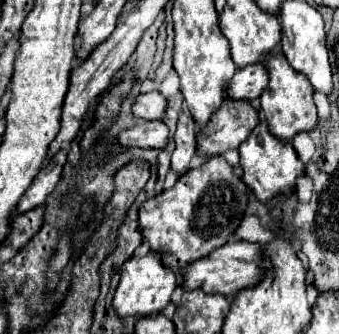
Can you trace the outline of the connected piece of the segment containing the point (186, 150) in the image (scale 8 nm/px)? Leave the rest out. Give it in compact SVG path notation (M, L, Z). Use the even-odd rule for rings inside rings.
M181 111L179 123L177 123L177 131L173 135L177 147L175 147L173 157L171 157L171 169L179 177L189 171L189 163L191 163L191 159L197 153L195 135L197 135L197 127L195 127L195 121L193 121L191 113L189 111Z

